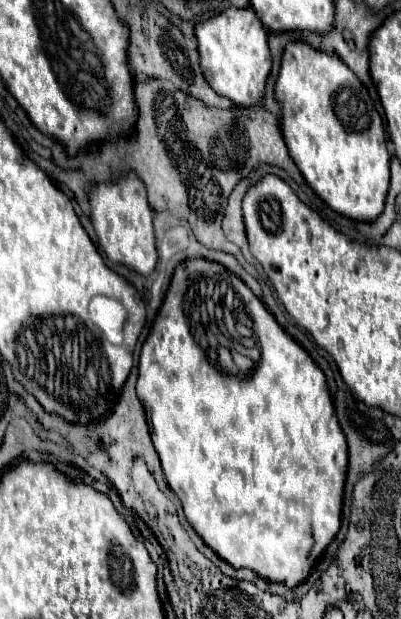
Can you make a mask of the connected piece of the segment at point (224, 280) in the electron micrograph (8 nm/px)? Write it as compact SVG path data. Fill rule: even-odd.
M202 258L186 260L176 268L148 338L150 338L146 342L148 346L142 346L140 352L140 366L138 366L140 374L138 374L136 388L140 400L144 402L146 414L150 418L152 442L160 456L164 478L172 488L172 492L182 502L188 522L194 526L196 534L232 568L236 570L248 568L268 582L286 584L286 588L300 586L308 578L314 562L324 554L330 540L340 530L344 474L348 470L348 450L344 442L344 432L340 430L332 406L332 398L326 386L326 376L308 356L308 352L282 330L282 326L260 302L260 298L256 298L254 292L236 274L232 274L218 262L210 262Z

